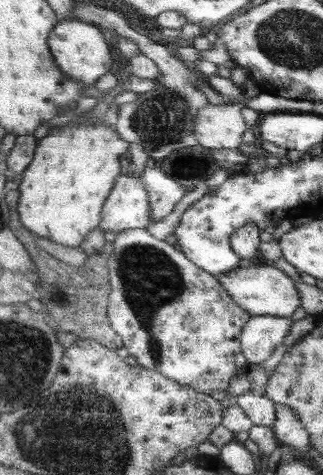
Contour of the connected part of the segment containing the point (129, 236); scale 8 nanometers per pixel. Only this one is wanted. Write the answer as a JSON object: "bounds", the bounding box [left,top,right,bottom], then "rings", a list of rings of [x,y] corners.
{"bounds":[108,228,254,394],"rings":[[[147,228],[120,232],[113,243],[115,253],[108,263],[112,285],[108,312],[114,330],[125,338],[129,354],[136,357],[139,365],[159,370],[183,386],[207,394],[227,391],[235,375],[249,374],[251,363],[245,356],[242,339],[254,316],[237,303],[216,275],[199,267],[183,250],[157,239]]]}

